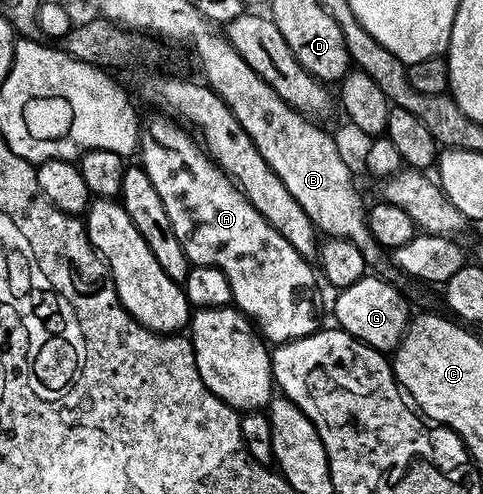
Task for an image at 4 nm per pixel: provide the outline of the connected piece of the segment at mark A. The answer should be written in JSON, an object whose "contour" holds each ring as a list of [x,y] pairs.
{"contour":[[[162,118],[166,119],[150,119],[147,123],[145,120],[140,135],[140,166],[146,171],[148,180],[152,181],[157,196],[164,204],[168,221],[172,221],[172,229],[176,229],[176,241],[180,241],[191,264],[195,267],[215,267],[224,273],[231,287],[233,306],[254,324],[263,340],[277,345],[308,337],[319,330],[319,280],[315,268],[304,257],[300,257],[300,253],[296,253],[296,249],[292,249],[292,245],[288,245],[288,241],[284,241],[284,237],[280,237],[280,233],[276,233],[276,229],[268,225],[264,217],[260,217],[260,213],[256,213],[252,201],[248,201],[238,184],[219,169],[205,146],[185,126],[179,125],[173,118]]]}

